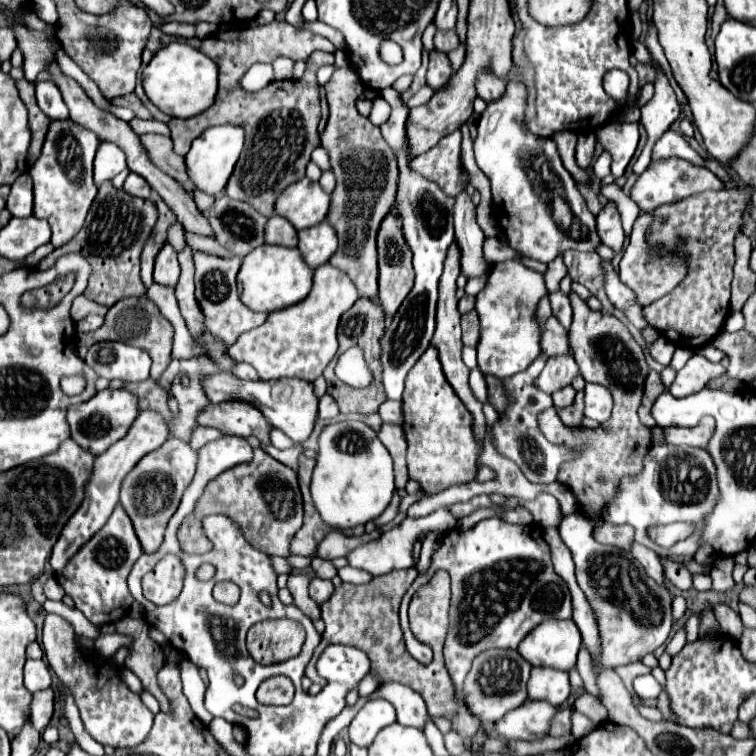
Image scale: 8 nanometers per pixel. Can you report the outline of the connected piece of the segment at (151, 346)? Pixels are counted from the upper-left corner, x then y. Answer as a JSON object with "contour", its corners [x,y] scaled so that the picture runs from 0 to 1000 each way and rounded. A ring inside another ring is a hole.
{"contour":[[[188,389],[185,394],[161,394],[159,399],[153,399],[143,410],[138,429],[130,437],[124,437],[124,439],[103,442],[103,452],[106,452],[106,458],[122,458],[122,455],[135,452],[135,450],[153,450],[153,452],[185,458],[185,460],[196,463],[196,468],[201,474],[201,492],[198,492],[198,497],[204,503],[209,503],[212,495],[225,481],[228,444],[230,444],[230,434],[228,434],[225,423],[217,421],[217,415],[212,413],[212,407],[196,394],[196,389]]]}

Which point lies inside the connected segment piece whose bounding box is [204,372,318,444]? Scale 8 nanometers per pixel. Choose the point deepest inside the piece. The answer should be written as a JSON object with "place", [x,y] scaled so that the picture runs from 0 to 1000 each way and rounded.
{"place":[384,536]}

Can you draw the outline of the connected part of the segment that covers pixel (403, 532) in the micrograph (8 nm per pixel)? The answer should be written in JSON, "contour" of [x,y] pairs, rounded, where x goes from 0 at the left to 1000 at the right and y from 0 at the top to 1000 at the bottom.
{"contour":[[[582,672],[561,685],[550,685],[550,688],[542,688],[542,685],[534,685],[534,690],[513,704],[508,704],[503,709],[503,714],[495,714],[495,717],[487,717],[487,720],[479,720],[474,725],[468,725],[466,730],[460,730],[460,746],[468,749],[468,751],[476,751],[476,754],[484,754],[489,757],[492,762],[505,762],[505,759],[513,759],[519,754],[537,754],[548,746],[545,741],[545,722],[550,714],[556,714],[558,706],[563,706],[569,698],[582,698],[585,704],[593,698],[593,693],[598,693],[598,680],[590,675],[590,672]]]}

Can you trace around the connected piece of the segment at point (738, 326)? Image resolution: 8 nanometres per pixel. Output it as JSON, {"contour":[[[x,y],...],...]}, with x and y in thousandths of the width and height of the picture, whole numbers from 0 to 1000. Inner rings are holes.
{"contour":[[[966,413],[958,426],[958,437],[971,439],[971,437],[981,437],[981,434],[984,434],[984,418],[979,413]]]}

